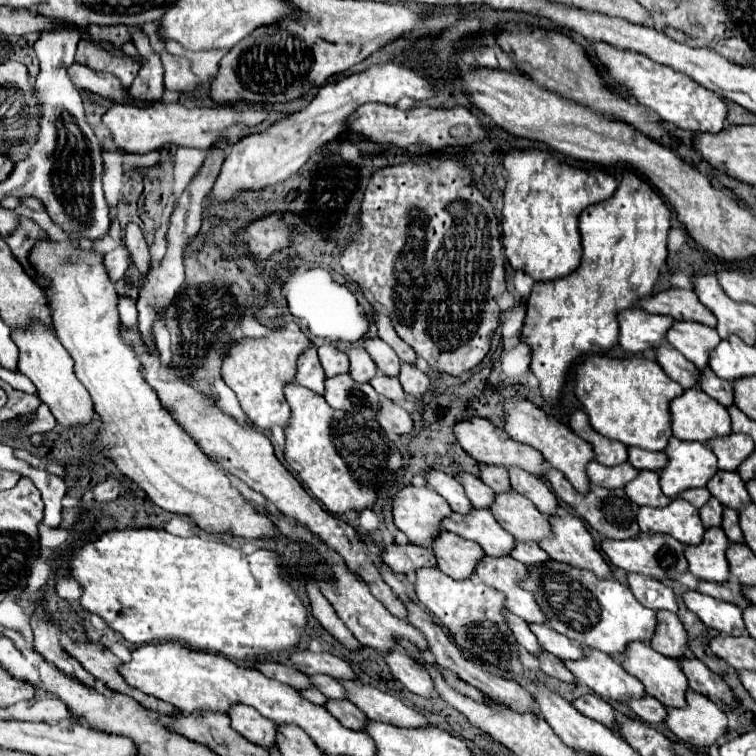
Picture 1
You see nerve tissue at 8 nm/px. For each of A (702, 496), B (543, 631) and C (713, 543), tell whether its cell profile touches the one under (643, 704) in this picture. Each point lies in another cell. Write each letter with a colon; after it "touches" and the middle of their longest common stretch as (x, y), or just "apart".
A: apart
B: apart
C: apart

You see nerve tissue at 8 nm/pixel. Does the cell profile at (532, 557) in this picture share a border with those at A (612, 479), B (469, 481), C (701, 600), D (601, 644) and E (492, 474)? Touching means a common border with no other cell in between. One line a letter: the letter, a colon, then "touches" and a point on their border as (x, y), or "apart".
A: apart
B: apart
C: apart
D: touches (539, 565)
E: apart

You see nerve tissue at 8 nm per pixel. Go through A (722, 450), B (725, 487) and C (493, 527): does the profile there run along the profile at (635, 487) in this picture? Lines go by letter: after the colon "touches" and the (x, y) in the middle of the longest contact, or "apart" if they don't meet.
A: apart
B: apart
C: apart

